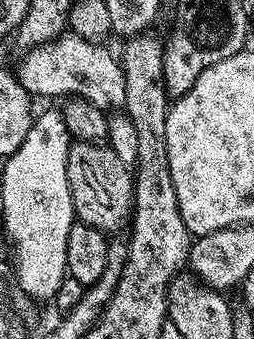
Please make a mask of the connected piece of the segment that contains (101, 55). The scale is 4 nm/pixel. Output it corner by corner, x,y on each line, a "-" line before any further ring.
67,31
46,45
38,45
34,49
27,50
23,54
24,59
18,69
16,68
16,76
26,93
32,97
37,97
37,95
40,97
62,97
61,99
80,97
104,111
116,111
123,108
126,103
124,73
117,56
115,54
113,56
106,47
101,42
81,39
75,33

